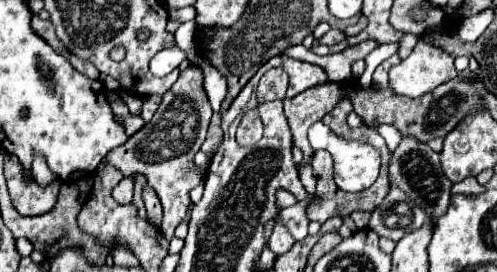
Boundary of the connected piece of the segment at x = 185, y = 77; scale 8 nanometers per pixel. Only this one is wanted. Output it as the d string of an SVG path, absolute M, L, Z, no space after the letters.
M189 65L185 71L181 71L173 87L163 95L153 119L145 123L145 127L135 135L131 135L127 143L109 151L105 157L105 163L113 163L113 167L117 167L125 177L143 173L149 179L149 187L155 189L163 205L161 231L165 239L173 239L175 227L183 221L189 205L189 191L203 183L205 171L193 167L193 155L205 141L211 115L213 111L203 89L203 71L197 65Z

